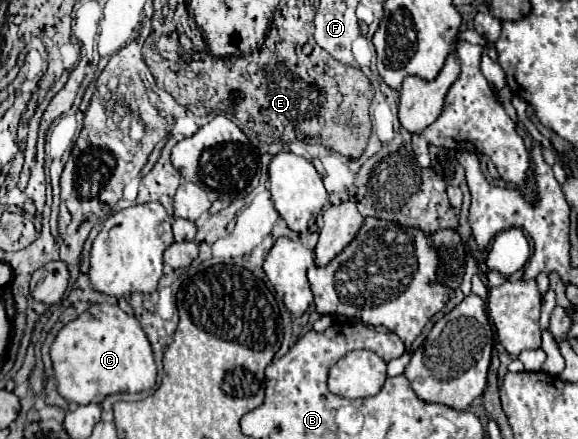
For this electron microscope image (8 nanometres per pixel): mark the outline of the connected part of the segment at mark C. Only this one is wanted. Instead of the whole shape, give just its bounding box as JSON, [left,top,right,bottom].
[51,305,157,405]

